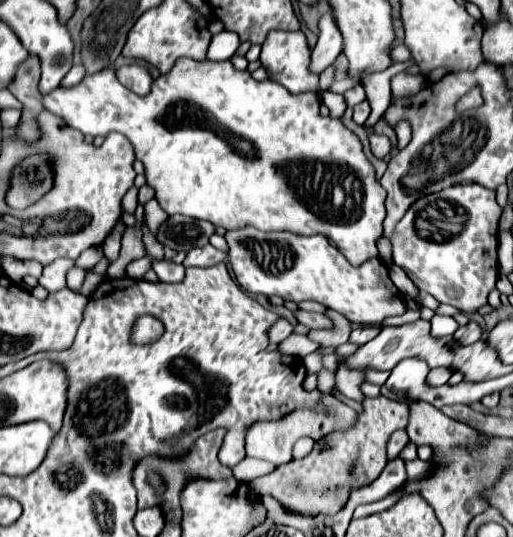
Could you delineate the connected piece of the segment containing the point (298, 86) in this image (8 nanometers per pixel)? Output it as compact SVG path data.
M272 30L262 44L262 54L260 62L268 72L268 78L282 84L290 94L300 94L300 92L318 92L318 76L310 74L308 64L310 64L310 48L306 42L306 36L302 30L296 32L284 32L284 30Z

